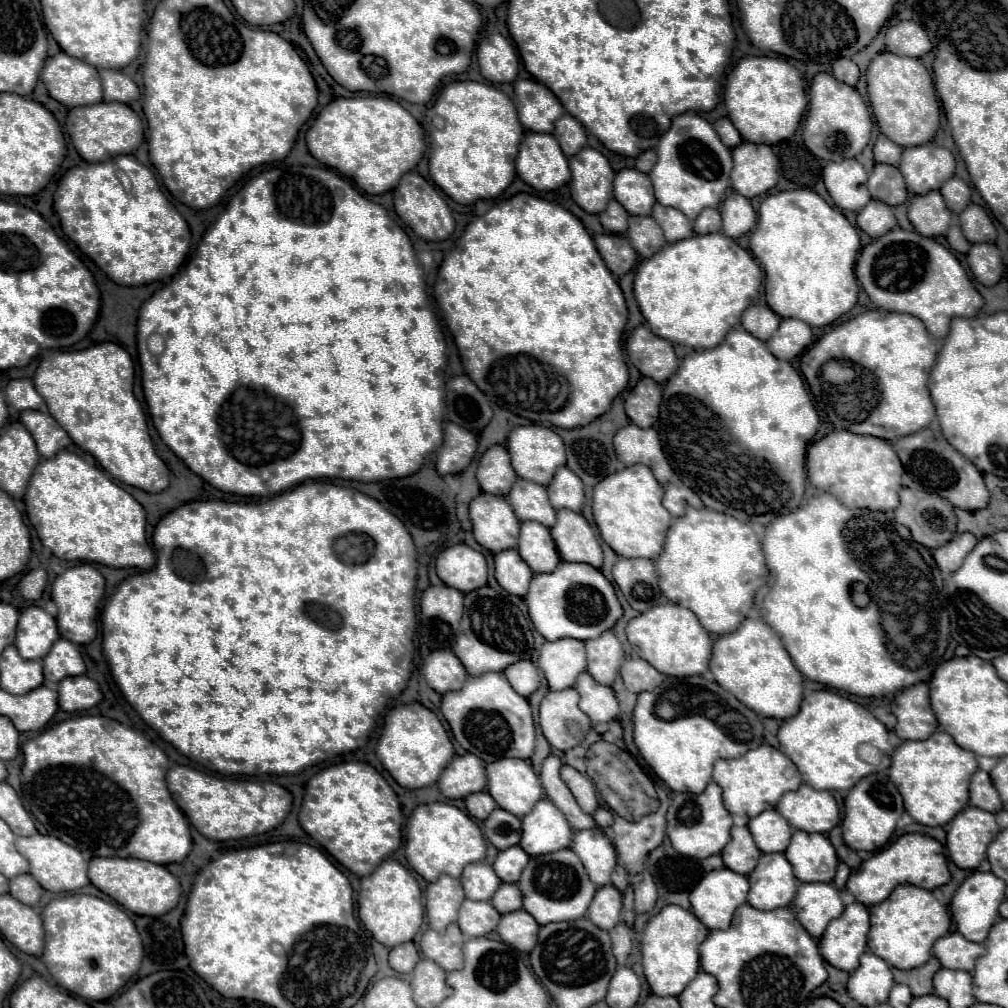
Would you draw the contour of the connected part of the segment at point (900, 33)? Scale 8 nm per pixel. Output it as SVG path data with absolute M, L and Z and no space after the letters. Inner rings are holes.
M899 21L887 29L887 49L895 55L923 57L931 51L931 47L927 33L915 21Z

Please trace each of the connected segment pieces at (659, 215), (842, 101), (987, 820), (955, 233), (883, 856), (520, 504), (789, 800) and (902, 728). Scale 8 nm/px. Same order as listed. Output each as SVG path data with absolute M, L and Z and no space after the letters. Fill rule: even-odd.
M657 203L653 207L651 217L659 223L659 227L663 229L665 239L669 243L675 243L675 241L681 241L681 239L687 239L689 235L693 235L693 223L681 211L677 211L673 207L665 207L665 205Z
M819 73L809 89L809 111L803 125L803 141L807 149L825 161L843 161L857 157L869 143L873 121L867 105L853 87L837 83L829 73Z
M967 807L949 823L947 851L951 861L965 871L975 871L985 859L987 845L999 833L995 815L977 807Z
M957 223L949 227L947 241L949 241L951 249L953 249L953 251L957 251L957 253L967 253L967 251L969 251L969 247L971 247L971 243L969 243L969 241L963 237L963 233L961 233L961 227L959 227Z
M909 833L909 835L901 835L891 845L877 851L867 861L863 861L851 873L845 889L855 897L855 901L863 903L865 907L871 907L871 905L877 905L877 903L885 901L897 885L909 883L909 885L933 891L933 889L949 883L949 879L951 879L951 873L947 869L947 859L945 859L945 853L943 853L943 845L939 841L935 841L933 837L919 835L919 833Z
M517 479L511 493L507 495L517 519L521 521L537 521L545 527L553 527L555 523L555 509L547 499L547 489L543 485Z
M801 785L797 791L789 791L781 797L779 805L775 807L791 827L809 833L829 833L839 823L839 807L837 801L829 791L815 791L809 785Z
M917 683L899 691L891 703L891 711L897 717L895 735L899 739L923 741L937 729L937 719L929 705L929 687L927 683Z

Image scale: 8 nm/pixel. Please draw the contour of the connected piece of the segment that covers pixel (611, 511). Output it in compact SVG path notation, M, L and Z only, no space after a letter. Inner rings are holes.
M633 465L605 477L593 489L593 519L599 527L601 539L619 557L645 557L655 559L665 541L665 531L669 527L669 511L661 505L663 487L657 483L649 467Z

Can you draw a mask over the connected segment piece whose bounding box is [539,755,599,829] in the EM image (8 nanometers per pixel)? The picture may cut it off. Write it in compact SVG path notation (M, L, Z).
M549 755L543 763L539 779L541 779L541 785L547 793L547 797L557 805L557 809L565 815L565 819L569 821L569 825L573 829L599 829L597 823L593 821L593 817L581 811L581 807L577 805L573 793L563 783L563 779L559 775L561 765L563 765L563 761L555 755Z

